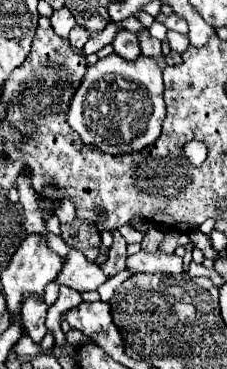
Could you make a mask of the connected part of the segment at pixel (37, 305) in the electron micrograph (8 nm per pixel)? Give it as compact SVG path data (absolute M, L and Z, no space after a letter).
M27 295L27 299L23 301L23 309L21 309L21 321L25 325L27 335L33 339L33 343L39 343L45 333L45 313L47 313L47 303L43 299L31 299L31 295Z

